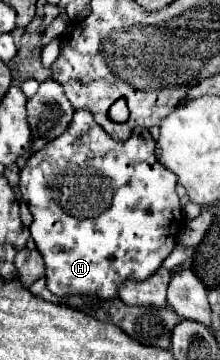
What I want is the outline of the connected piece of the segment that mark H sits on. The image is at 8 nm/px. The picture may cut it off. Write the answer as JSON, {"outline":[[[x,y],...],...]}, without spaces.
{"outline":[[[76,111],[68,131],[36,151],[20,171],[20,193],[34,215],[30,233],[44,255],[48,289],[58,299],[74,295],[116,299],[120,285],[152,277],[166,255],[172,253],[186,219],[174,189],[176,175],[156,159],[154,145],[148,129],[136,127],[126,141],[116,141],[104,133],[88,111]]]}

